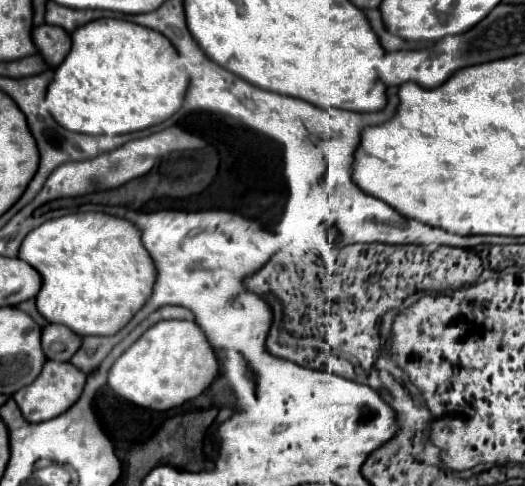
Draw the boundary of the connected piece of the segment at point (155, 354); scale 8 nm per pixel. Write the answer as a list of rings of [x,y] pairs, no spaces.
[[[159,321],[149,327],[109,369],[107,385],[121,399],[155,411],[167,411],[201,395],[217,375],[217,359],[193,321]]]

